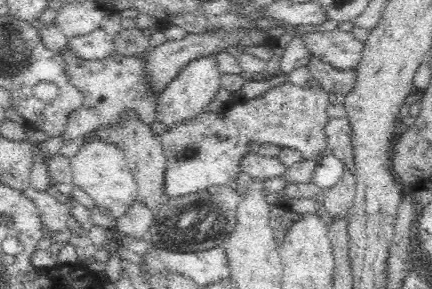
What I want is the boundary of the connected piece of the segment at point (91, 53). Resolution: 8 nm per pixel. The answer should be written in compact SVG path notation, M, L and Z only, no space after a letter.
M94 29L85 35L70 37L68 46L75 54L86 60L100 60L115 53L113 37L109 37L101 29Z

